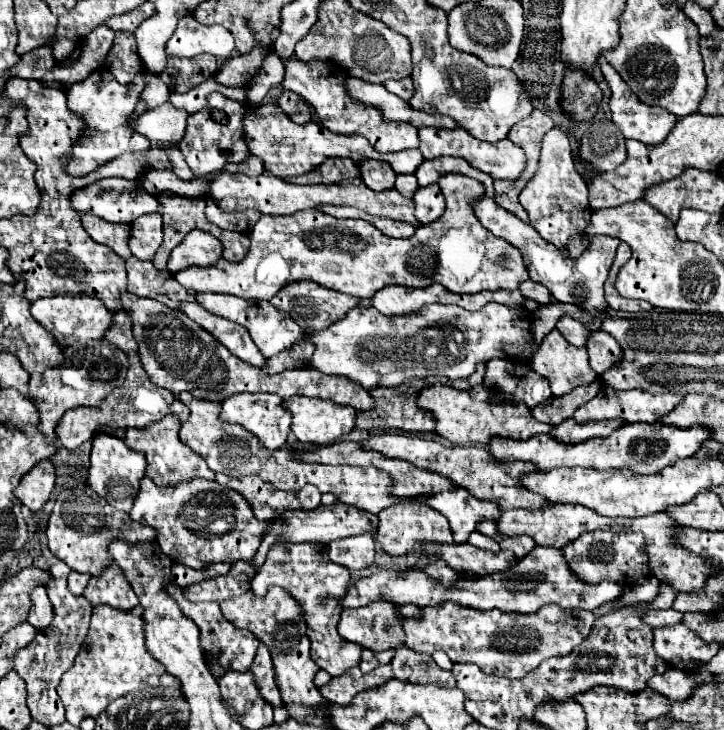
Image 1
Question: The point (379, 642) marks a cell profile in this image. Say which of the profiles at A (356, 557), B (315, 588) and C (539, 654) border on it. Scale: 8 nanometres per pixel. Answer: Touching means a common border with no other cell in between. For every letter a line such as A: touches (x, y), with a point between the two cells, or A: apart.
A: apart
B: touches (346, 640)
C: touches (403, 631)

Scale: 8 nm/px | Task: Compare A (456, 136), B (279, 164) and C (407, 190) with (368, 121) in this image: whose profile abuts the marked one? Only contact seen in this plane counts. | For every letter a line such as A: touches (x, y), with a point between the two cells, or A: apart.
A: touches (418, 137)
B: touches (364, 137)
C: apart

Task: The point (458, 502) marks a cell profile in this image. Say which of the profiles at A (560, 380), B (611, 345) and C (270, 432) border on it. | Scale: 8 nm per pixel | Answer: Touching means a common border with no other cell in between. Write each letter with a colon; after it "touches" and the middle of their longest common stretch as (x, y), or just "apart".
A: apart
B: apart
C: apart

